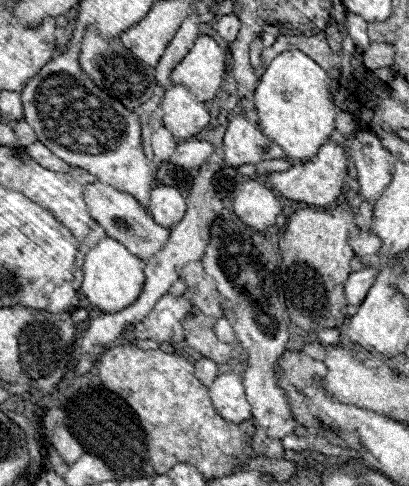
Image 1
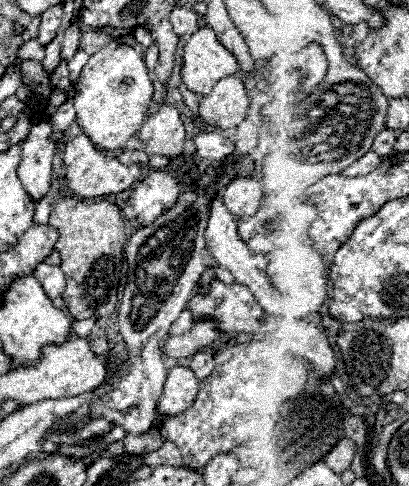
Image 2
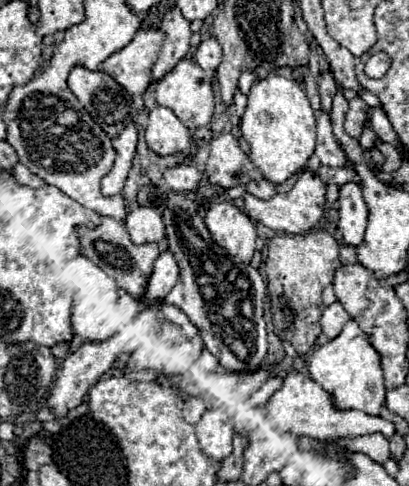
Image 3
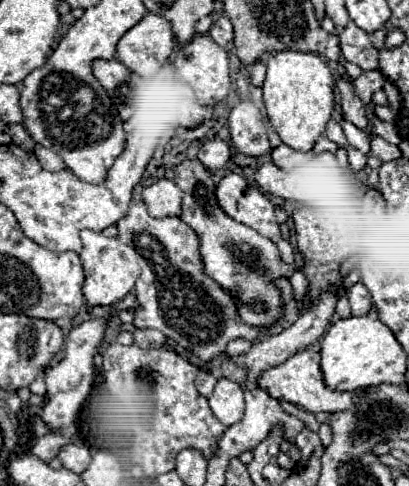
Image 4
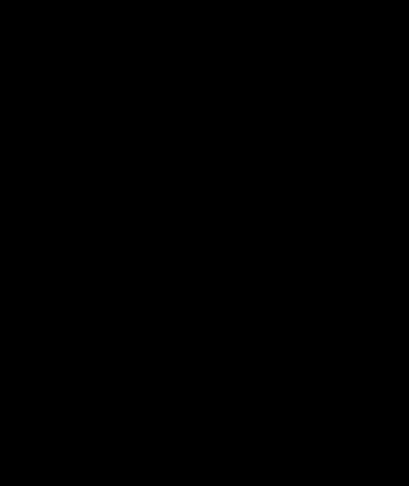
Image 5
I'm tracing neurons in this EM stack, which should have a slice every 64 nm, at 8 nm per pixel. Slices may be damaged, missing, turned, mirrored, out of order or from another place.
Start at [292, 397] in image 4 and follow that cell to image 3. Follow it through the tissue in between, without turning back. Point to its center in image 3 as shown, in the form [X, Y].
[301, 407]

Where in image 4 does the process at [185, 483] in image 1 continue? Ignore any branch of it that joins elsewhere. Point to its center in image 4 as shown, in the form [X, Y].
[191, 466]

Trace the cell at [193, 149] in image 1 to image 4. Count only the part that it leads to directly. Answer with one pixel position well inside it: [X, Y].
[214, 155]

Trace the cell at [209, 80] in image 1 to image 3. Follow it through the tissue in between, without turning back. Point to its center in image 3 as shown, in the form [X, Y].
[186, 90]

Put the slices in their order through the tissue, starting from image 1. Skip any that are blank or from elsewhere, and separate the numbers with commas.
1, 2, 3, 4

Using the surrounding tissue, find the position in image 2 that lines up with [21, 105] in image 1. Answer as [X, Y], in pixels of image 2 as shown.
[387, 113]

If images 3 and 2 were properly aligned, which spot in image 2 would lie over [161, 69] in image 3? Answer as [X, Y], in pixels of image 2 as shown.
[231, 38]

